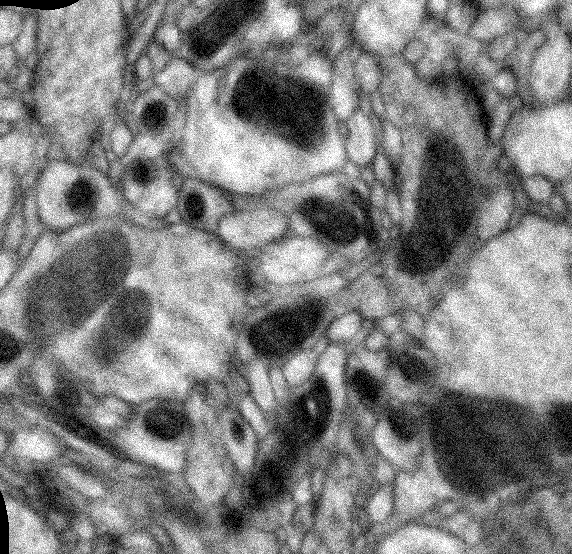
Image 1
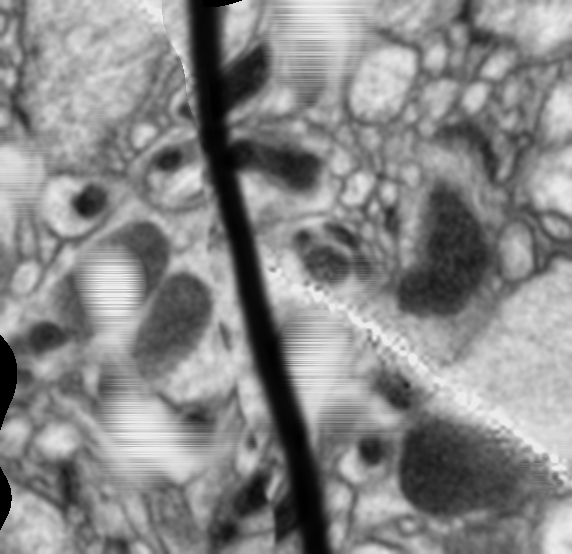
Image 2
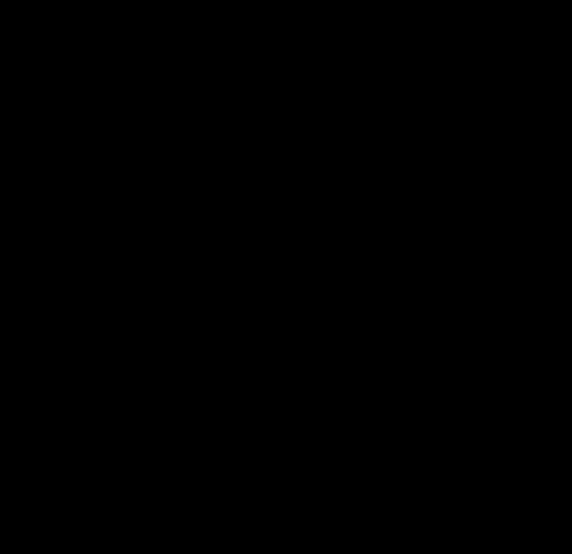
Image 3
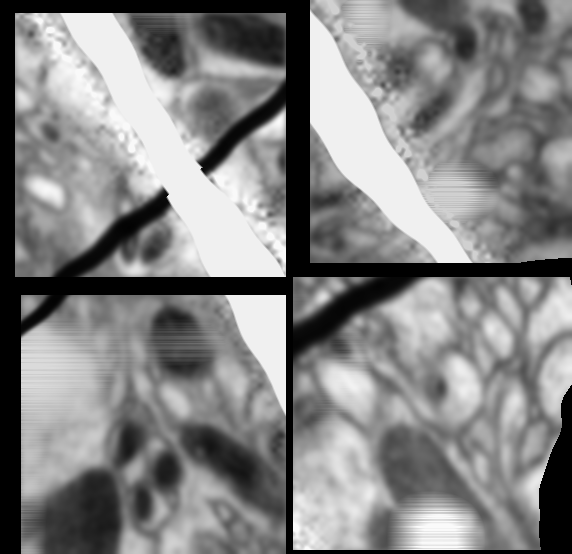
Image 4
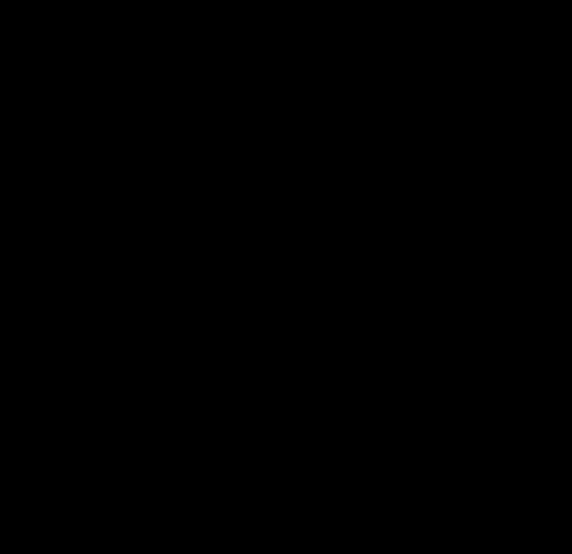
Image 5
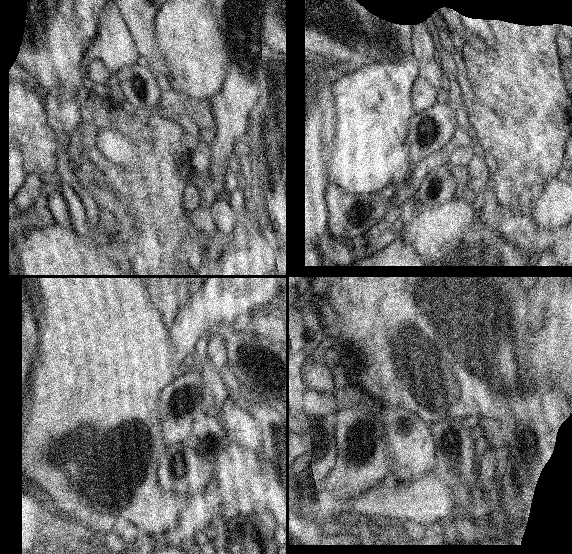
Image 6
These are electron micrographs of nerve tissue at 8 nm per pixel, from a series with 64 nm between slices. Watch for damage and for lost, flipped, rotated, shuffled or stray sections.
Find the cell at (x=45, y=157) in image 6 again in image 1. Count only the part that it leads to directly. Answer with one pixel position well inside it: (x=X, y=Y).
(x=551, y=65)

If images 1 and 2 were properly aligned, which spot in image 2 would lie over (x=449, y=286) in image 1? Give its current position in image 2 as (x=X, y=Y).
(x=477, y=336)

